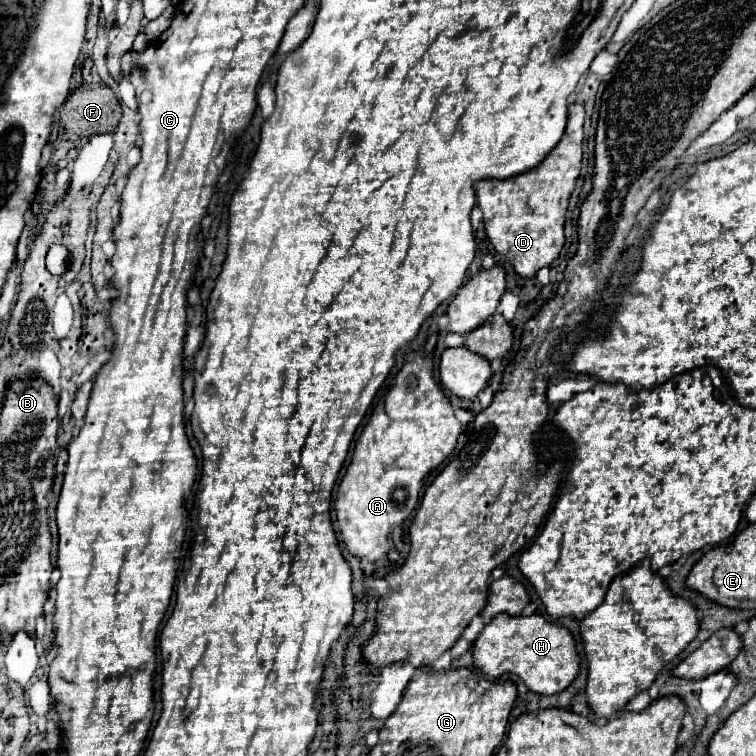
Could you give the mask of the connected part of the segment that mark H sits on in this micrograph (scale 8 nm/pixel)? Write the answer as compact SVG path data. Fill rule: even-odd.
M542 615L494 617L472 643L472 659L474 665L486 675L498 679L506 673L514 673L530 691L540 695L556 695L564 691L578 675L578 653L574 637L568 629L548 623Z

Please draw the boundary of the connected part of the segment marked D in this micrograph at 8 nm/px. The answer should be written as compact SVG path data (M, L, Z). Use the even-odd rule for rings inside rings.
M584 105L568 107L568 125L560 143L534 169L510 179L486 179L474 185L478 207L484 211L486 235L494 249L504 255L522 277L534 277L538 269L550 265L564 247L564 223L568 199L576 187L582 167Z

